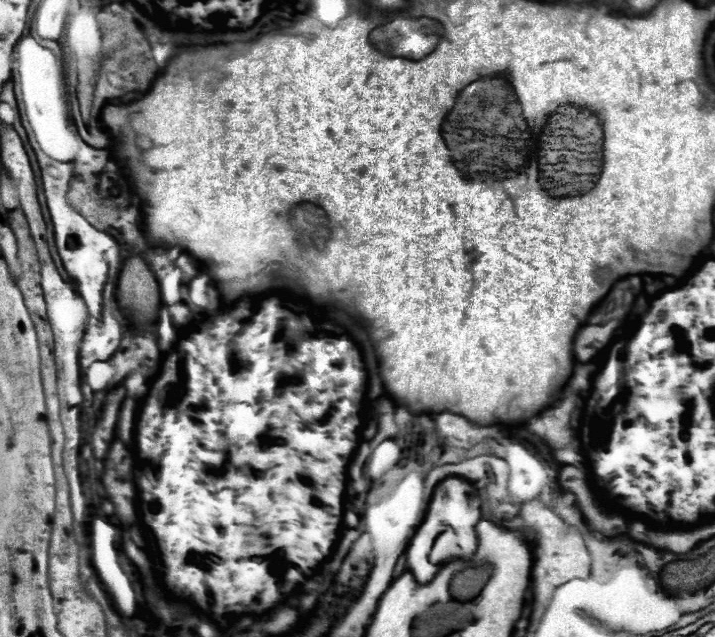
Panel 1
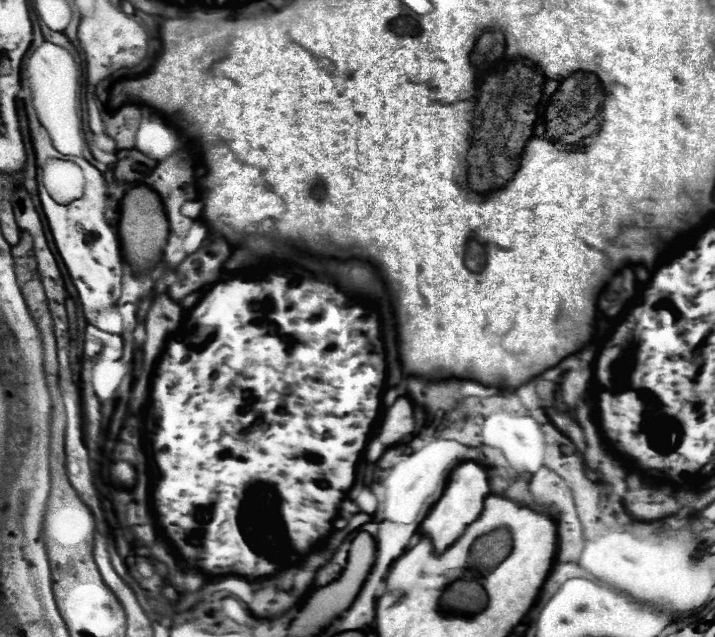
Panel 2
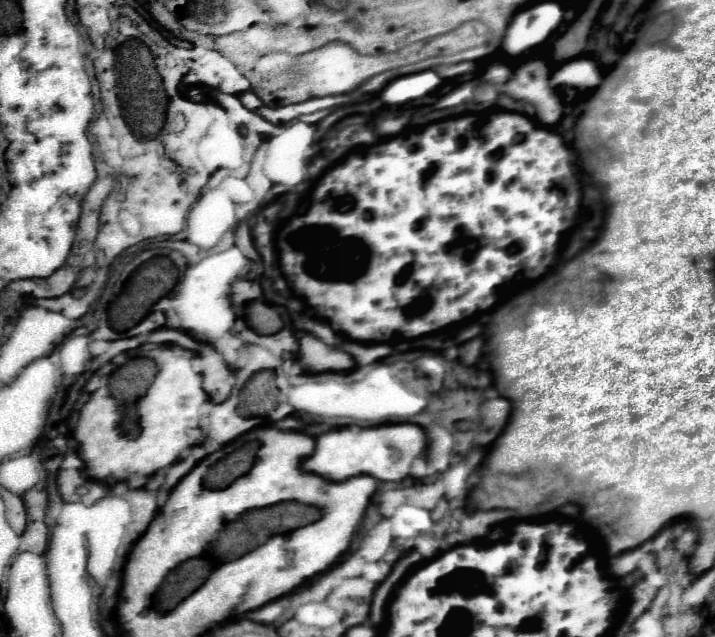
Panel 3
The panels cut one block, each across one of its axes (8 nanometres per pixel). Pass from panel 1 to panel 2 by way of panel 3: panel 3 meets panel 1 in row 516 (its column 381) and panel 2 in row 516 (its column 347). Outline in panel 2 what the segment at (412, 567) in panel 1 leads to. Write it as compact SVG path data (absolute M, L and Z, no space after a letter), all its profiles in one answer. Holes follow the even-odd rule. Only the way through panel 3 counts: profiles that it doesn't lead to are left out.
M468 460L468 462L458 464L452 470L452 474L448 478L448 486L446 486L442 498L432 506L430 514L420 524L424 536L432 538L434 548L438 552L446 550L446 546L450 546L450 542L456 542L462 536L462 530L466 530L466 526L470 522L474 522L474 518L478 518L478 514L482 514L482 506L484 506L484 500L488 498L488 494L490 494L488 474L478 462Z

